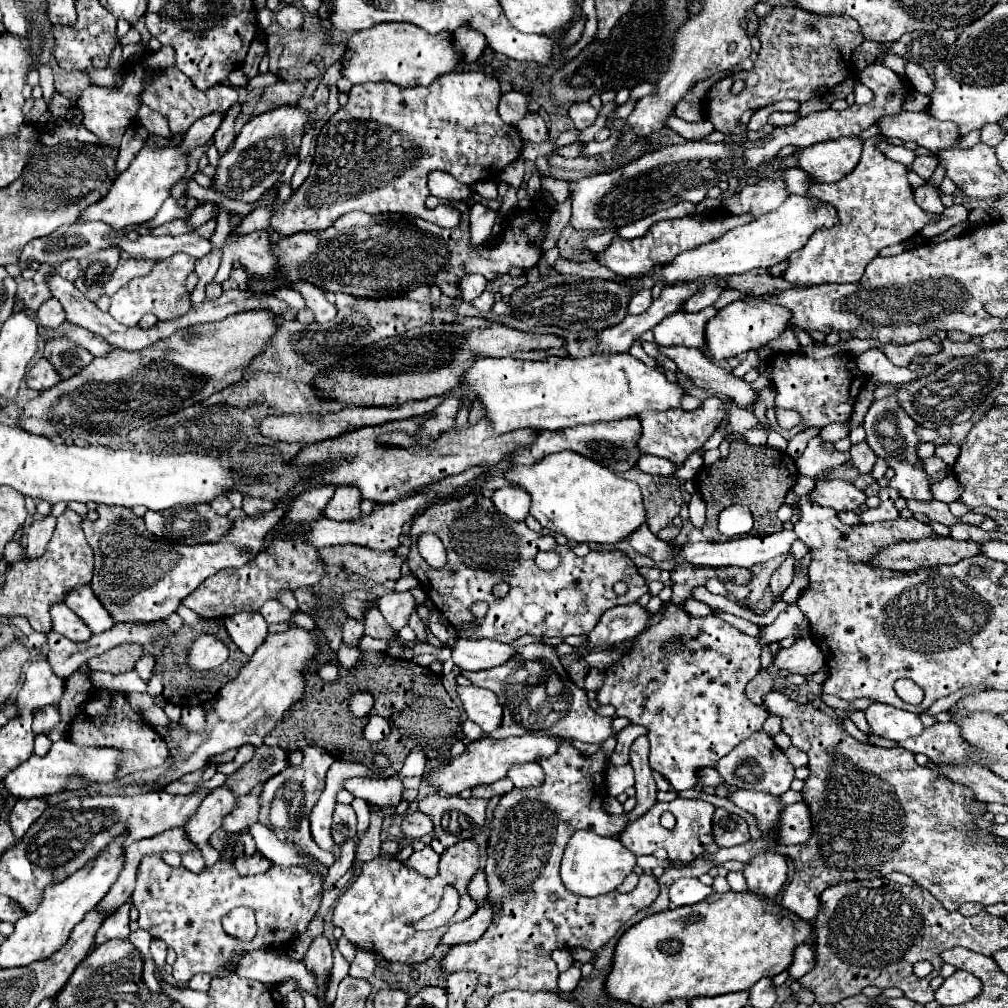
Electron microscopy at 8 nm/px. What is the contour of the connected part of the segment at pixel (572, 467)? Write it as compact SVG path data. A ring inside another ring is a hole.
M573 451L567 453L551 453L533 465L511 465L505 471L505 479L531 495L531 515L549 531L561 533L567 539L579 543L605 543L615 545L619 539L625 539L635 531L641 523L645 523L645 509L641 499L641 489L637 483L617 477L607 467L579 455Z

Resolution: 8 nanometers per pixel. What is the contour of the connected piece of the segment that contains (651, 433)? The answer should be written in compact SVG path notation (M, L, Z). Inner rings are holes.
M719 397L705 399L701 407L695 411L683 411L683 409L673 409L673 411L645 411L639 415L643 423L643 435L639 439L639 449L643 453L651 453L657 457L671 459L671 463L677 463L677 467L683 465L689 453L695 449L701 449L703 443L713 435L713 431L721 425L721 421L727 417L727 407Z

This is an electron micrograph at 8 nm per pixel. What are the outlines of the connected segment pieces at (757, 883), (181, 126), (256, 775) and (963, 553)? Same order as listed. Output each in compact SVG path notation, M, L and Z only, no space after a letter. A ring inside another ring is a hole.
M761 853L749 861L743 873L751 893L773 899L787 881L787 861L779 853Z
M157 53L155 55L147 55L147 67L149 69L153 69L153 71L157 71L157 68L162 68L163 73L157 73L157 75L153 75L151 79L149 79L149 83L147 83L147 87L145 87L145 91L141 93L141 103L145 103L147 107L151 107L153 111L159 111L159 113L163 113L167 119L169 119L169 129L171 129L171 133L175 135L175 133L181 133L181 131L187 131L199 117L203 117L203 115L209 115L209 113L213 113L213 111L221 111L221 113L225 113L231 105L235 105L237 103L237 91L233 89L233 87L229 87L229 85L215 85L215 87L211 87L209 91L199 91L199 89L195 89L193 87L193 83L191 83L191 79L187 77L187 75L183 75L181 71L174 64L173 67L156 67L157 61L153 61L153 57L157 57Z
M261 745L257 747L255 757L227 779L227 785L231 787L231 791L235 791L235 795L241 797L247 791L253 791L257 783L265 783L267 779L271 779L271 775L283 771L285 767L287 759L281 747Z
M953 537L947 539L923 539L923 541L903 541L891 547L885 547L873 563L887 569L913 571L919 567L935 567L945 563L959 563L965 557L973 557L981 553L981 543L977 541L957 541Z

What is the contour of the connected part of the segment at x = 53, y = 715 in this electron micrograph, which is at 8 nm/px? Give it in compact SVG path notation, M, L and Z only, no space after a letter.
M55 705L37 709L33 715L33 733L49 733L53 727L59 725L59 721L61 721L61 715Z

